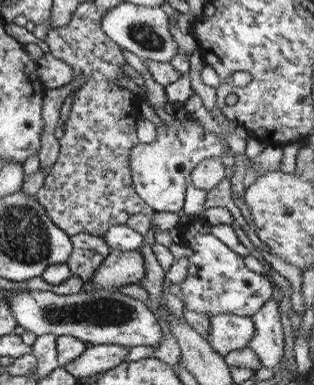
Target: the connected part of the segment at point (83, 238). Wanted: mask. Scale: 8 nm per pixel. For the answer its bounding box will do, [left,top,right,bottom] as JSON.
[67,233,113,282]

